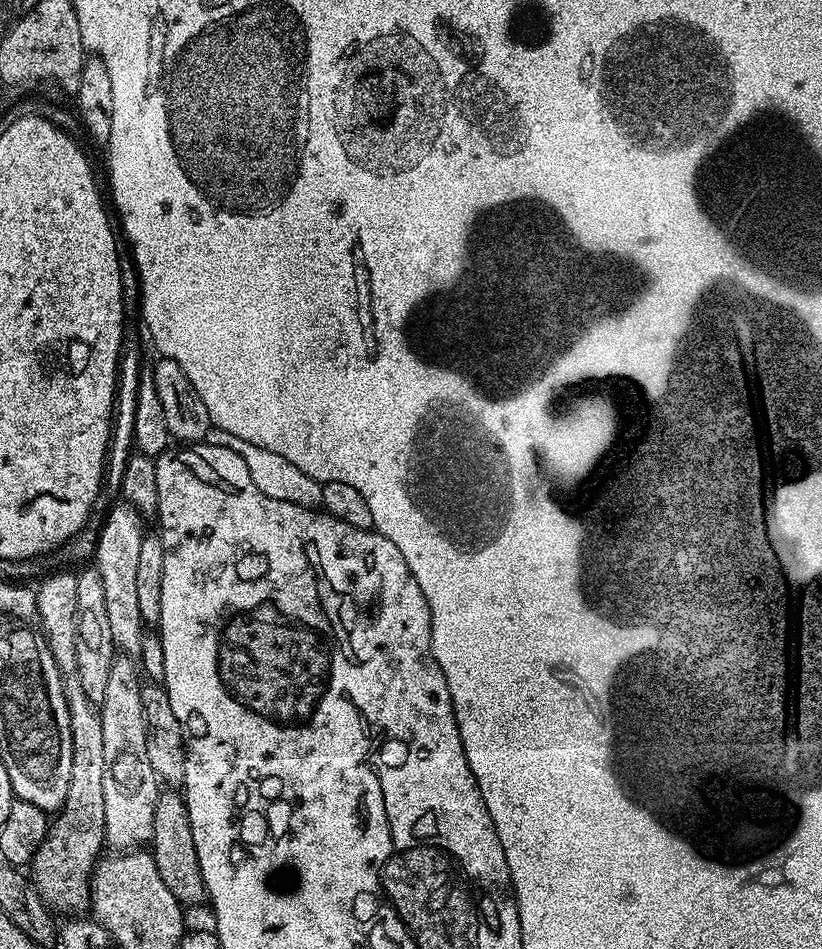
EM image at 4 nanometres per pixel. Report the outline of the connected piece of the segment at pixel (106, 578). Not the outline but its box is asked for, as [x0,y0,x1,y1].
[94,502,146,657]

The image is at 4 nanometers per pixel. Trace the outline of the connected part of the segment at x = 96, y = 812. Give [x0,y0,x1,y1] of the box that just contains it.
[30,570,106,914]

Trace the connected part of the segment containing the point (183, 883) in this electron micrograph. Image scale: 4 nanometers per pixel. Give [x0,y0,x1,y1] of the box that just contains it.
[150,790,208,906]

